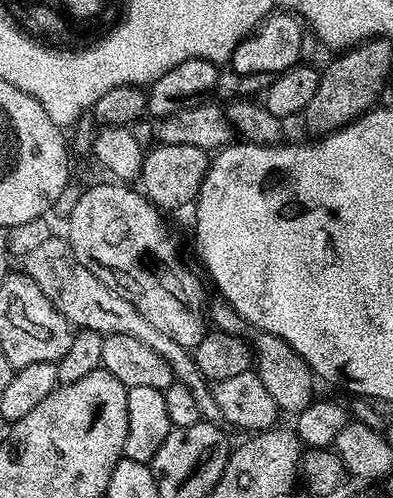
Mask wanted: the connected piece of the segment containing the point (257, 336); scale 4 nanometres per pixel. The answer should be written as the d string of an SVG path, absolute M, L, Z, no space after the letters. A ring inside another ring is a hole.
M221 298L209 303L208 316L211 325L219 332L245 338L254 351L254 372L262 380L262 384L269 389L277 407L288 414L297 414L305 410L314 400L315 377L304 360L284 340L272 333L262 332L250 326L244 318L238 316L236 309L229 302Z

